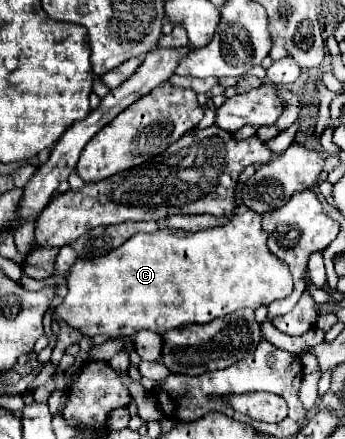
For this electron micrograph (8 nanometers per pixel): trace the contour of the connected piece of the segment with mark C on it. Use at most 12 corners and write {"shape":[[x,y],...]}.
{"shape":[[245,210],[77,260],[55,316],[165,334],[293,290]]}

